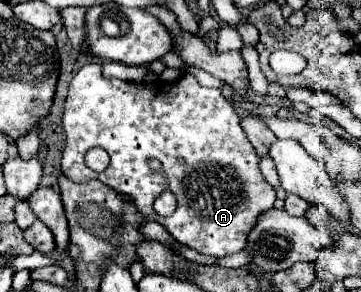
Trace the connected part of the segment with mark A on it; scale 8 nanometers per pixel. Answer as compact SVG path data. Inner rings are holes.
M100 63L84 65L68 87L68 97L64 103L62 129L66 133L66 145L62 151L62 173L70 175L74 181L98 179L114 191L126 195L138 209L140 215L158 221L168 233L182 245L212 257L224 257L238 253L246 247L248 231L256 223L256 215L266 211L276 201L274 187L266 183L258 169L258 153L250 147L244 131L240 131L240 117L232 103L222 95L220 89L202 87L194 75L186 73L178 81L150 81L132 83L120 79L106 79L100 75ZM92 147L102 147L110 155L110 165L106 171L92 171L84 155ZM156 157L162 163L162 173L148 167L148 159ZM176 157L182 157L186 165L178 165ZM168 187L176 195L176 211L170 217L160 217L154 213L152 203Z

